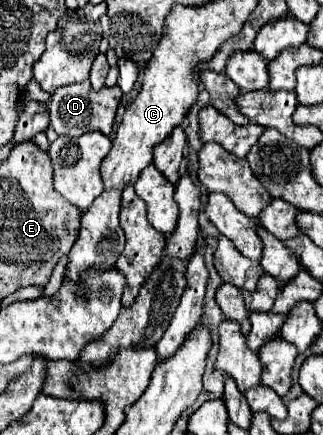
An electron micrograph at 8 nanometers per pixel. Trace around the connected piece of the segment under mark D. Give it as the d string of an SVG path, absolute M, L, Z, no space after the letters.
M89 79L81 81L81 83L71 83L71 85L59 87L53 91L51 105L49 105L51 127L57 131L57 135L69 135L69 137L79 137L79 135L83 135L87 131L95 131L95 129L109 135L121 95L123 95L123 91L119 89L119 85L103 87L103 89L95 91L91 87Z

